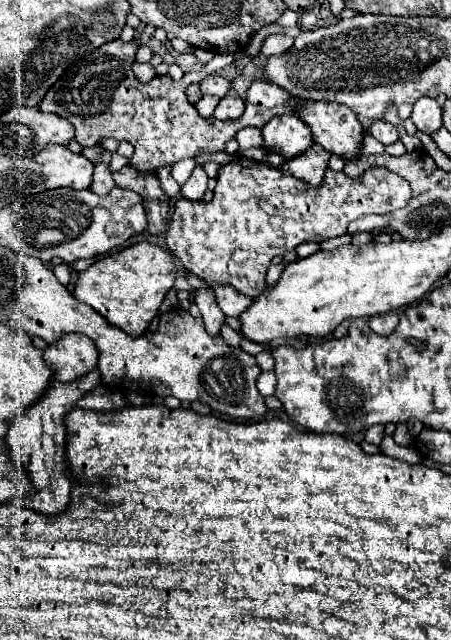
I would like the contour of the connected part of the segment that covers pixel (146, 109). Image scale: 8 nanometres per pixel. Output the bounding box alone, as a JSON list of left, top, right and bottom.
[39,40,295,174]

